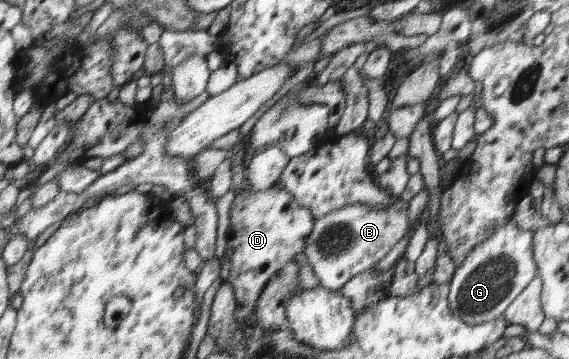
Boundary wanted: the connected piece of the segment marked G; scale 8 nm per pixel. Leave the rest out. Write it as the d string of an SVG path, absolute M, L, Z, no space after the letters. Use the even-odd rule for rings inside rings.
M510 221L498 227L485 242L474 247L472 254L456 267L449 282L449 309L466 324L477 325L498 318L508 305L536 276L538 267L532 252L534 231L522 230Z

